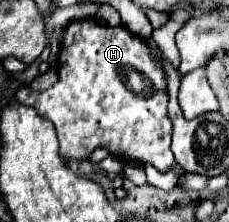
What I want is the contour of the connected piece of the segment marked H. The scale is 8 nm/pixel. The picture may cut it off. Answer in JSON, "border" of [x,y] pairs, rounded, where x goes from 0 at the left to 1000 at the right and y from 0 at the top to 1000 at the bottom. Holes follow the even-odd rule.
{"border":[[[345,86],[293,113],[266,230],[258,230],[258,356],[231,392],[188,419],[144,410],[135,392],[74,401],[74,455],[144,482],[179,527],[214,536],[266,635],[266,707],[293,725],[310,716],[380,716],[415,662],[476,671],[485,698],[511,698],[537,725],[598,725],[598,734],[668,734],[694,770],[729,770],[764,743],[764,707],[747,680],[747,545],[729,527],[729,392],[721,392],[721,329],[703,293],[659,266],[651,212],[598,176],[572,140],[528,122],[441,113],[424,95]],[[598,320],[642,374],[659,374],[651,410],[581,419],[546,374],[555,338]]]}

